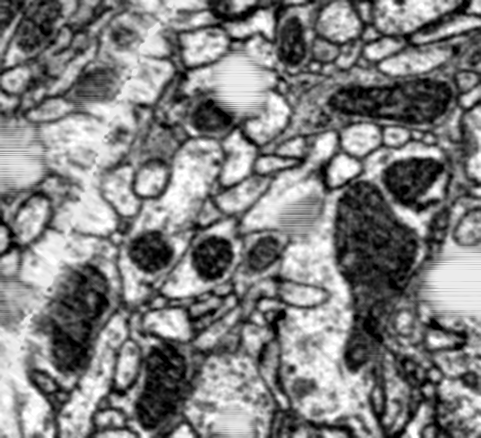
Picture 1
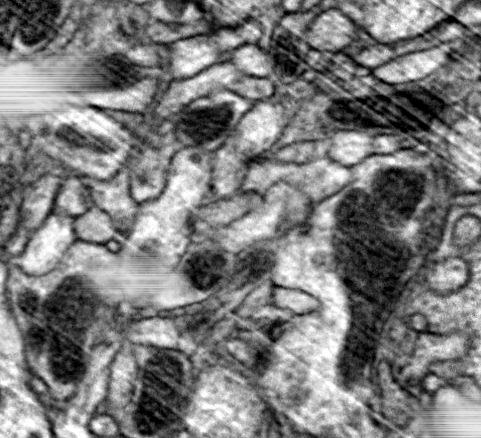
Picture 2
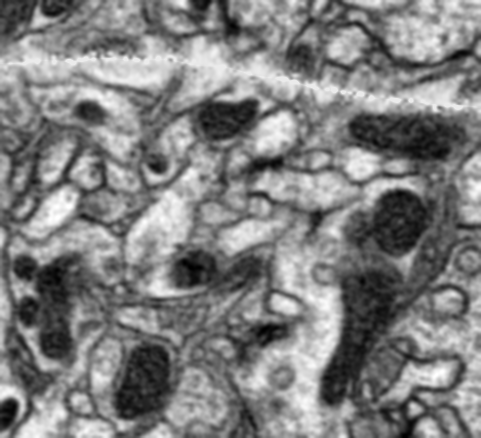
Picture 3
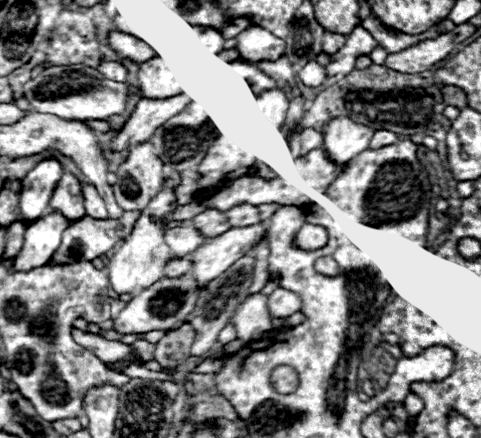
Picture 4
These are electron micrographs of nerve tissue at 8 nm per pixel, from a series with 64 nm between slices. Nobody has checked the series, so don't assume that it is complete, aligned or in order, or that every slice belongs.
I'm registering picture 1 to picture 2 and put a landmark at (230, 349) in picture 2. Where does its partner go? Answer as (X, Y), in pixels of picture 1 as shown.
(234, 341)

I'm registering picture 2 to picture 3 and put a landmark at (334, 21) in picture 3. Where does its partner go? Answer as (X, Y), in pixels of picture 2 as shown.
(311, 9)

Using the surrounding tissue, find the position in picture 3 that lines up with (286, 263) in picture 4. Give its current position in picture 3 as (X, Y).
(288, 268)

